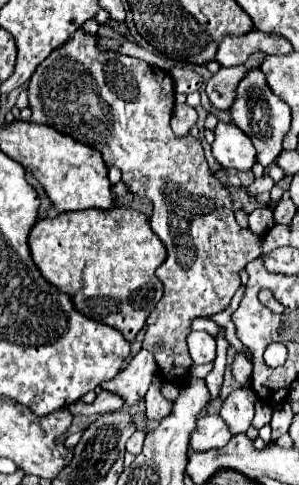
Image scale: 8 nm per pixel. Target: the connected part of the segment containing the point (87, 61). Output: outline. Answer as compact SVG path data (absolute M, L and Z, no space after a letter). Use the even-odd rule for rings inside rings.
M78 28L78 32L74 32L74 36L66 44L52 50L50 56L36 68L28 84L28 100L34 124L52 126L58 132L96 148L98 152L102 152L108 166L116 166L122 170L122 182L128 184L132 194L144 194L152 200L154 214L150 218L150 226L160 242L166 246L168 256L156 270L158 280L164 284L164 296L146 320L146 336L142 346L154 354L162 376L182 386L186 380L184 376L192 366L186 348L190 322L198 316L210 318L212 314L228 308L232 296L242 284L240 270L244 270L248 262L262 254L262 236L236 224L230 194L220 180L212 178L200 140L190 134L182 138L174 136L170 128L170 118L174 110L174 88L168 72L152 70L152 66L148 66L144 60L120 54L118 50L100 50L98 36ZM88 112L92 112L92 120L84 120Z

